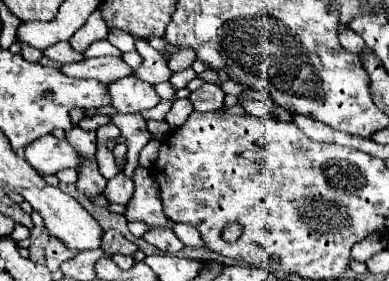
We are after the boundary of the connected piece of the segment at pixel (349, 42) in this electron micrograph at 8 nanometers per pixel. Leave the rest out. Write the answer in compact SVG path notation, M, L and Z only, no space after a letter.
M348 23L338 27L338 37L340 37L340 43L342 43L342 47L344 47L344 49L348 49L350 53L354 53L354 55L360 55L360 53L366 49L366 45L364 45L362 37L360 37L358 33L350 31Z

